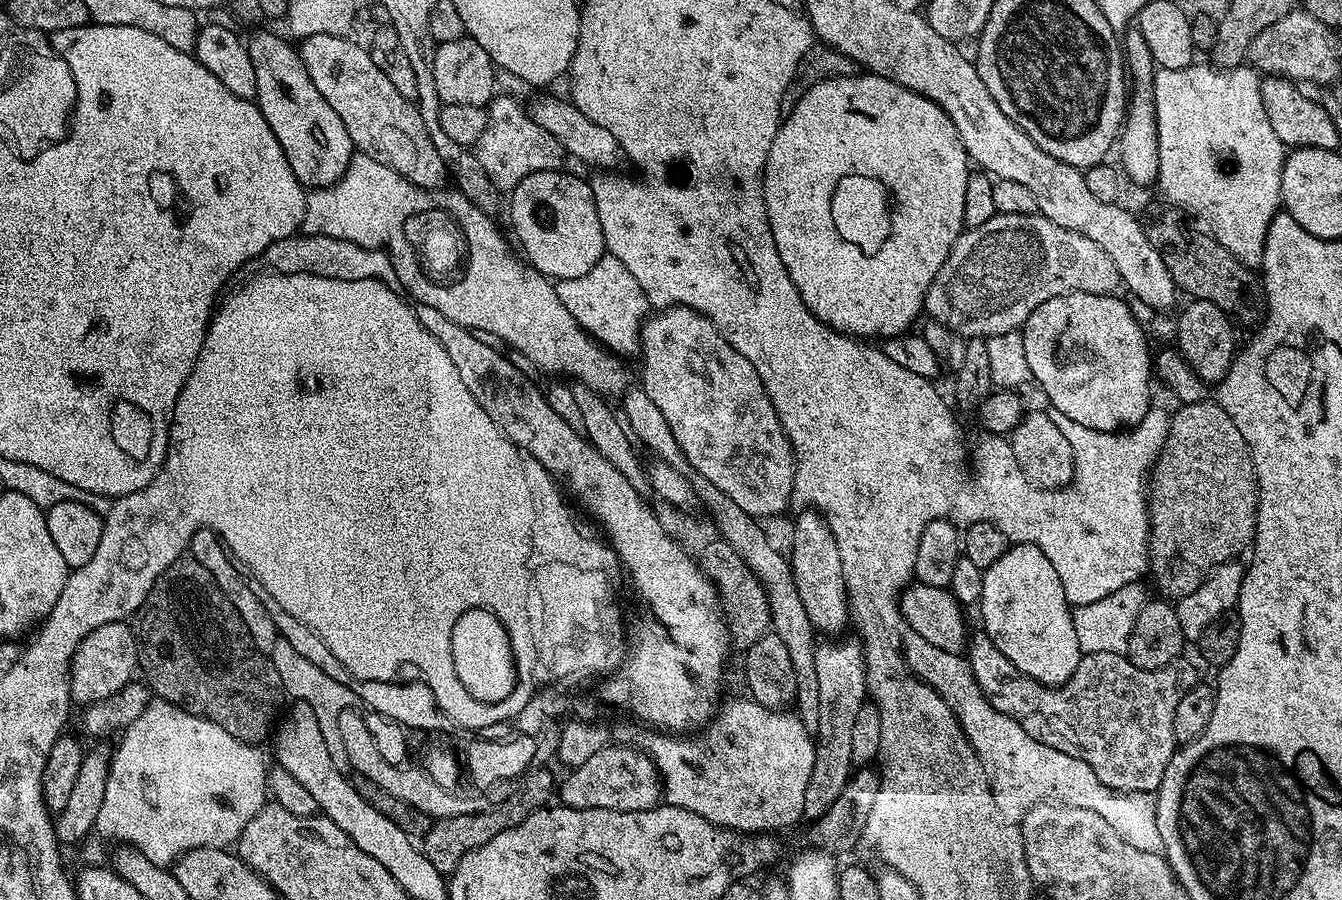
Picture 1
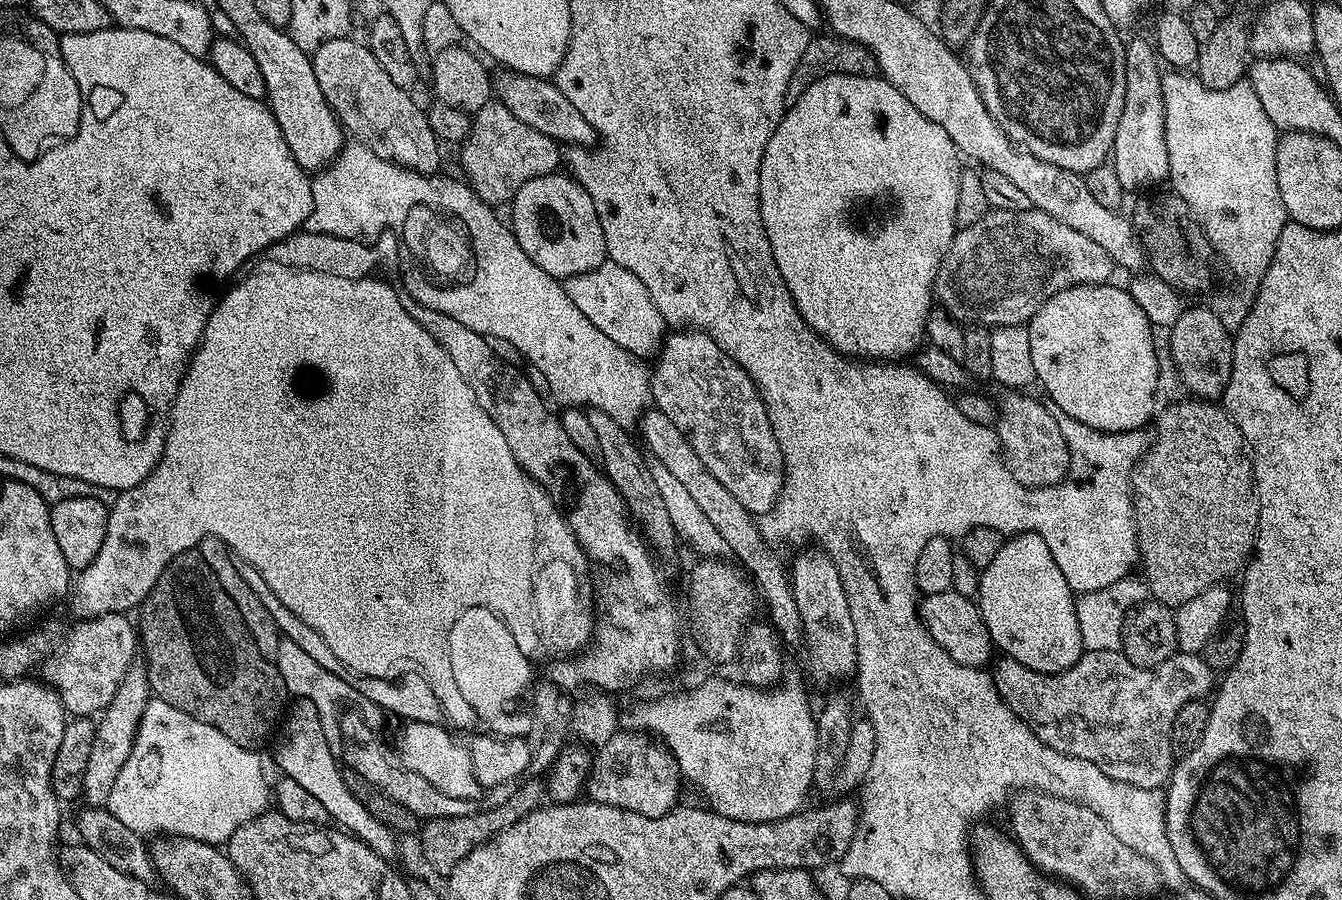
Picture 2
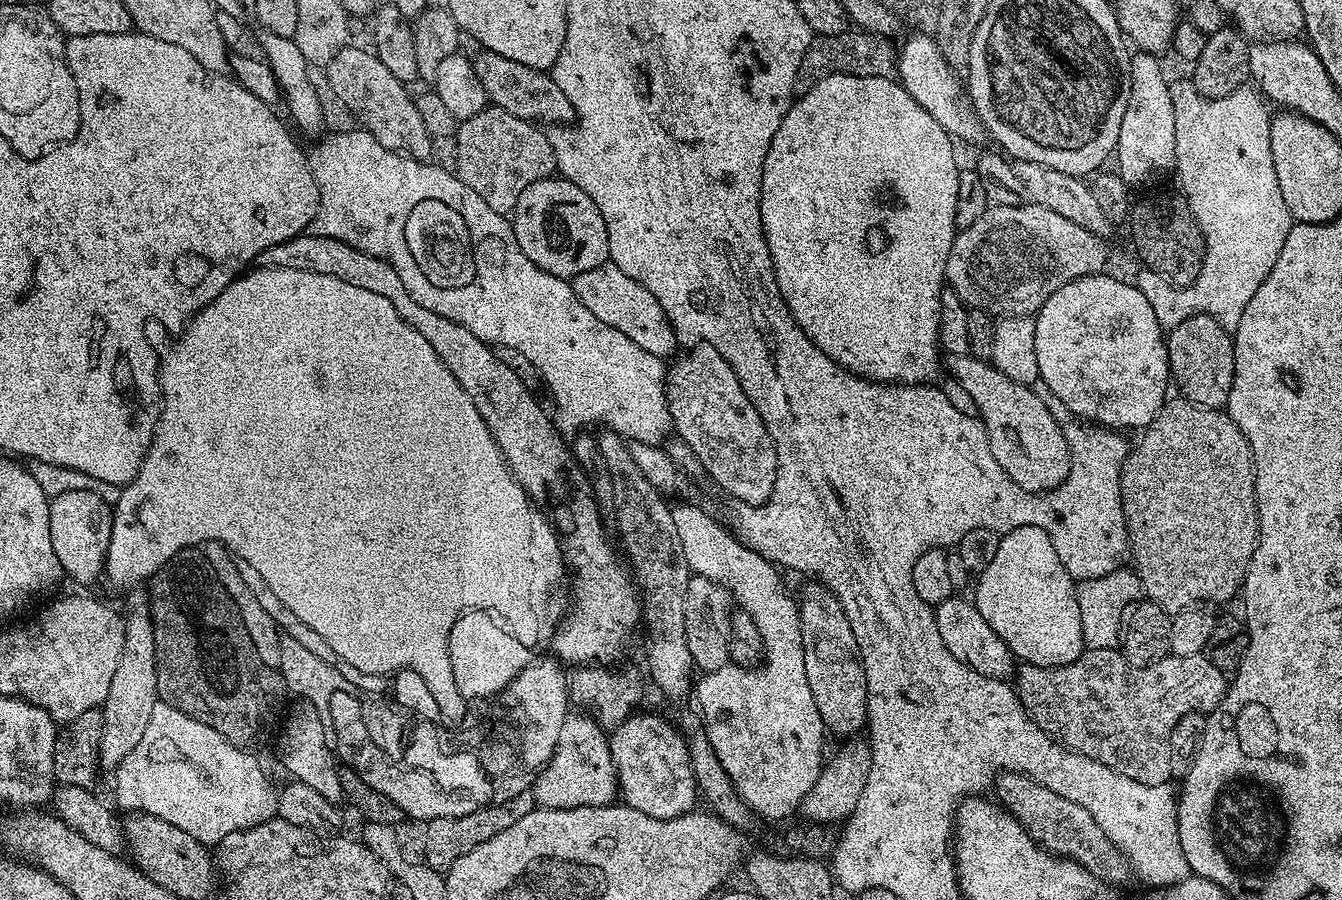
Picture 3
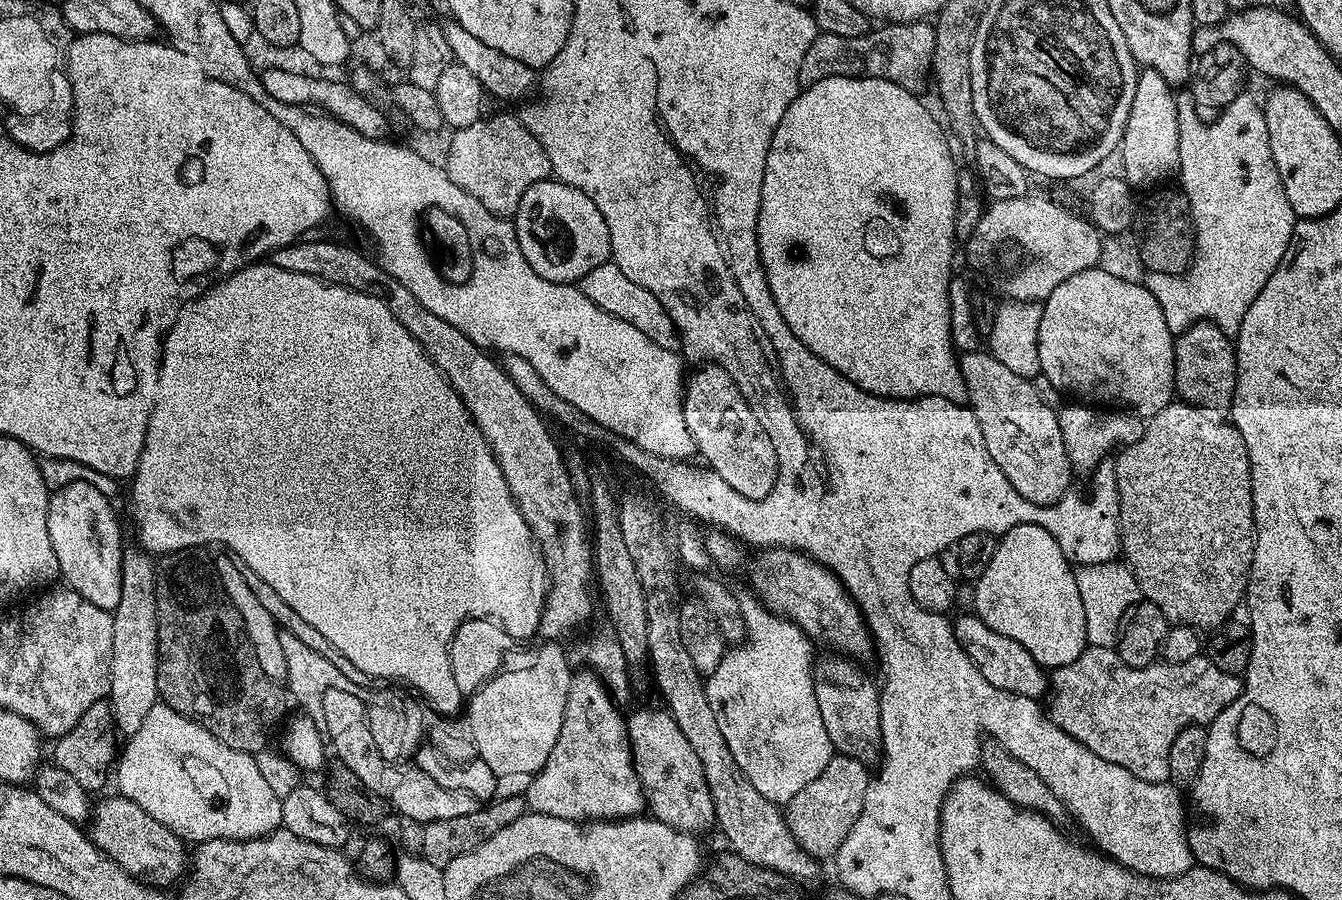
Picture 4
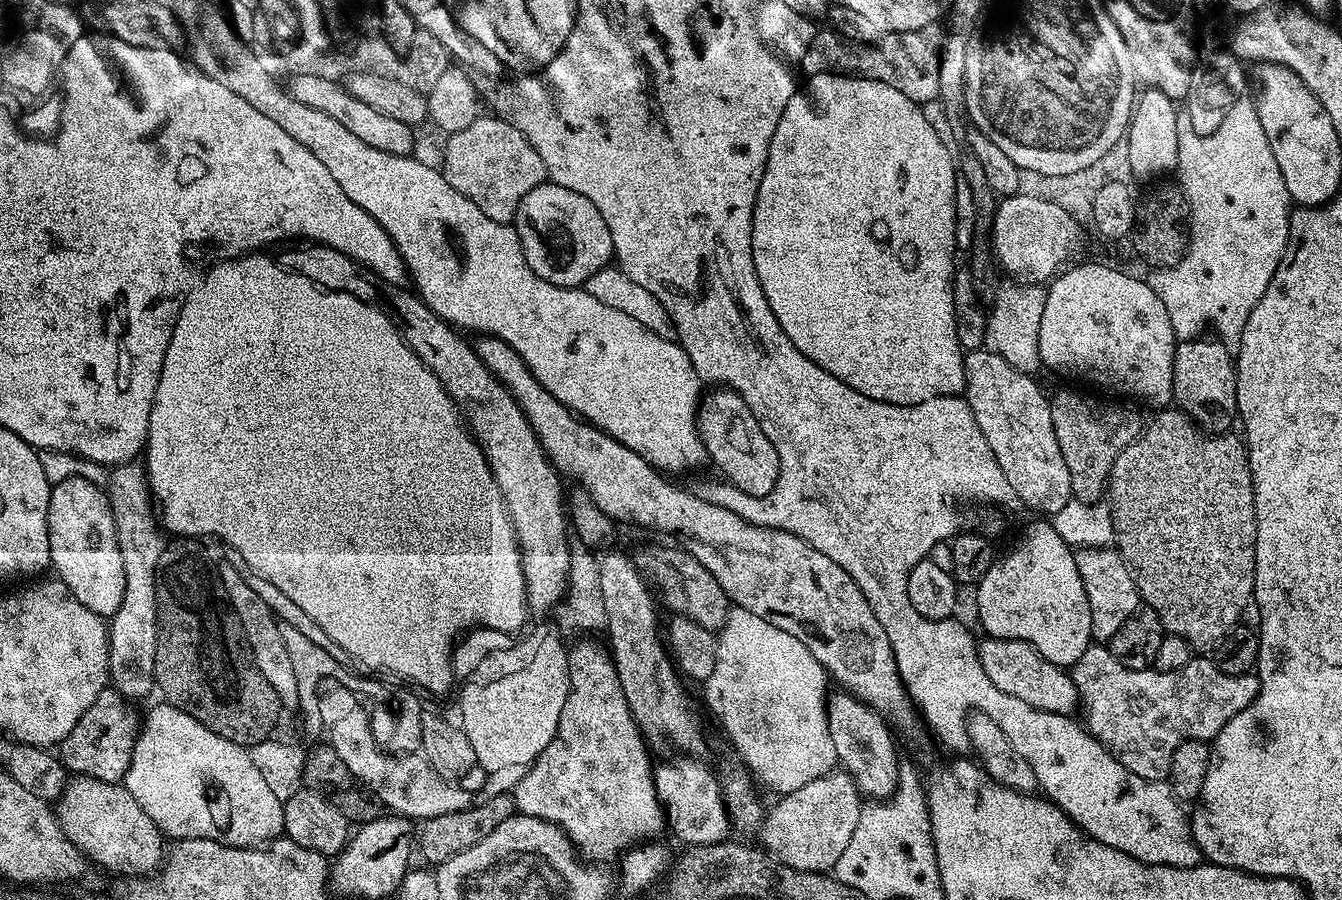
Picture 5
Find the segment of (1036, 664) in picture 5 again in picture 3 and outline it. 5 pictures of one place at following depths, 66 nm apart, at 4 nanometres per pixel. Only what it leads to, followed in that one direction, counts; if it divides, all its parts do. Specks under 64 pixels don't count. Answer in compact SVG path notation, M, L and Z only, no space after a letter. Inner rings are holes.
M954 594L946 598L946 602L935 605L934 619L938 622L938 634L940 640L946 642L946 650L958 658L966 666L970 666L978 674L982 674L991 680L1007 681L1015 673L1018 664L1014 659L1011 650L994 634L990 622L982 618L982 614L976 609L971 599L963 600L963 595Z

